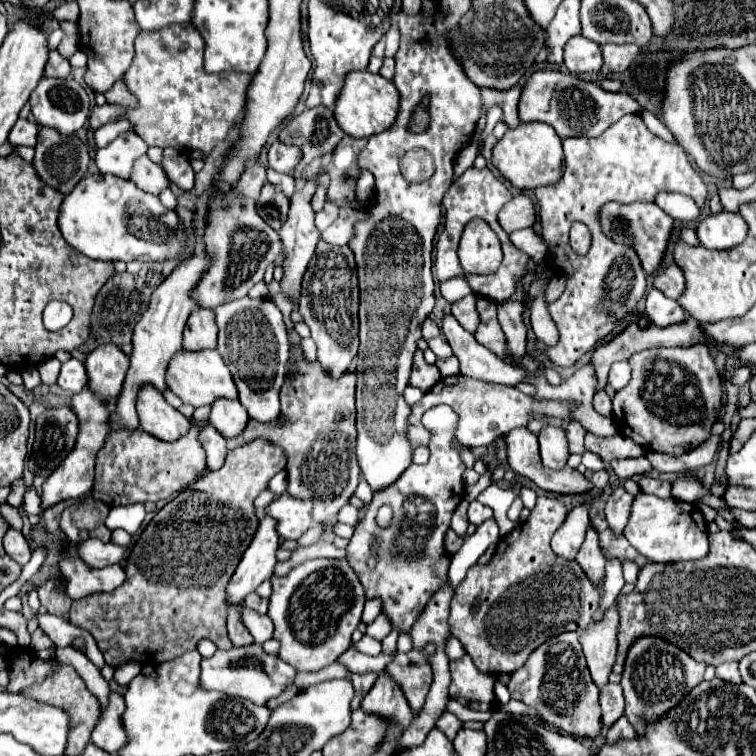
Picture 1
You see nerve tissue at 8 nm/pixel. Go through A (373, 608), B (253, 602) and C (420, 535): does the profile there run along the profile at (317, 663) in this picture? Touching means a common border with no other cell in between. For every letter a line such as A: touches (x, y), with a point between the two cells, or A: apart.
A: touches (363, 609)
B: touches (268, 606)
C: touches (358, 577)

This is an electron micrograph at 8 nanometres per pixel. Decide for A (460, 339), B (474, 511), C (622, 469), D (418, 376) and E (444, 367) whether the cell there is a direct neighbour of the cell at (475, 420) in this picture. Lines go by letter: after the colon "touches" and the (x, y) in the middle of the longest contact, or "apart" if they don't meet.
A: touches (486, 380)
B: apart
C: apart
D: touches (433, 385)
E: touches (450, 375)

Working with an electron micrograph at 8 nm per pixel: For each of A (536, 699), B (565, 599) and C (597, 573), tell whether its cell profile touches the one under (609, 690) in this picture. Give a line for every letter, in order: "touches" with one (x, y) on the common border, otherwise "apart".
A: touches (600, 707)
B: apart
C: apart

